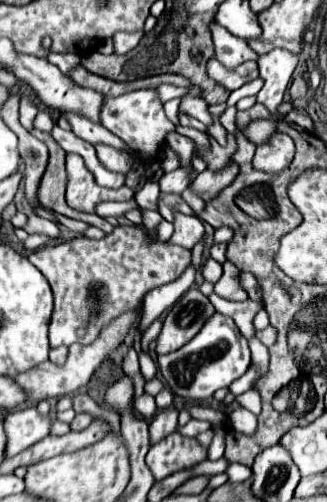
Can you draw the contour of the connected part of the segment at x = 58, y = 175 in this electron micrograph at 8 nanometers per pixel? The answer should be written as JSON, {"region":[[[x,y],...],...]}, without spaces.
{"region":[[[31,129],[31,135],[41,139],[49,147],[49,165],[43,175],[43,181],[39,185],[39,201],[47,209],[53,209],[61,215],[67,215],[71,219],[85,221],[87,225],[95,225],[103,229],[105,233],[111,233],[113,225],[107,223],[103,217],[95,213],[81,213],[77,209],[71,209],[65,201],[65,189],[67,189],[67,173],[65,173],[65,151],[53,141],[51,133],[43,133],[37,129]]]}

